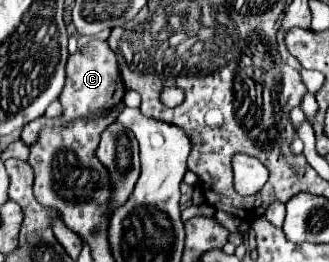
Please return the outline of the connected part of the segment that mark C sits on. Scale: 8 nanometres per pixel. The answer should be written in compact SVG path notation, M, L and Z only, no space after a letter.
M93 39L87 45L83 45L77 53L73 53L67 61L67 81L65 81L65 89L59 97L59 101L63 105L63 115L57 119L39 117L39 119L31 121L23 129L21 139L27 145L33 145L33 143L37 143L37 133L43 127L63 127L63 125L73 123L75 119L95 119L95 117L99 117L99 111L111 111L113 107L117 107L123 101L123 95L125 95L125 85L119 77L115 53L109 49L109 45L105 41Z

